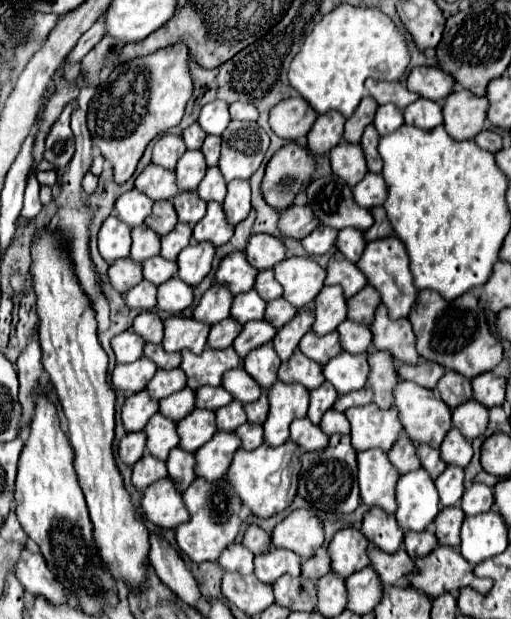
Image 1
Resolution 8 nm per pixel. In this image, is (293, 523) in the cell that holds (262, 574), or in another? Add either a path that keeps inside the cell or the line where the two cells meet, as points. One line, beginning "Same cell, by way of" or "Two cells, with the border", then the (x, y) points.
Two cells, with the border (272, 546), (290, 549), (291, 551), (297, 553), (297, 555), (299, 555), (299, 557), (301, 557), (301, 559), (304, 562)

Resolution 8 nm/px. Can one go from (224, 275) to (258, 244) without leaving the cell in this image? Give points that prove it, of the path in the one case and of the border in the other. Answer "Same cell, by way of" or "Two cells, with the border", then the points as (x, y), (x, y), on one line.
Two cells, with the border (244, 251), (246, 253), (247, 259), (249, 260), (249, 263), (253, 267), (256, 267), (260, 272)

